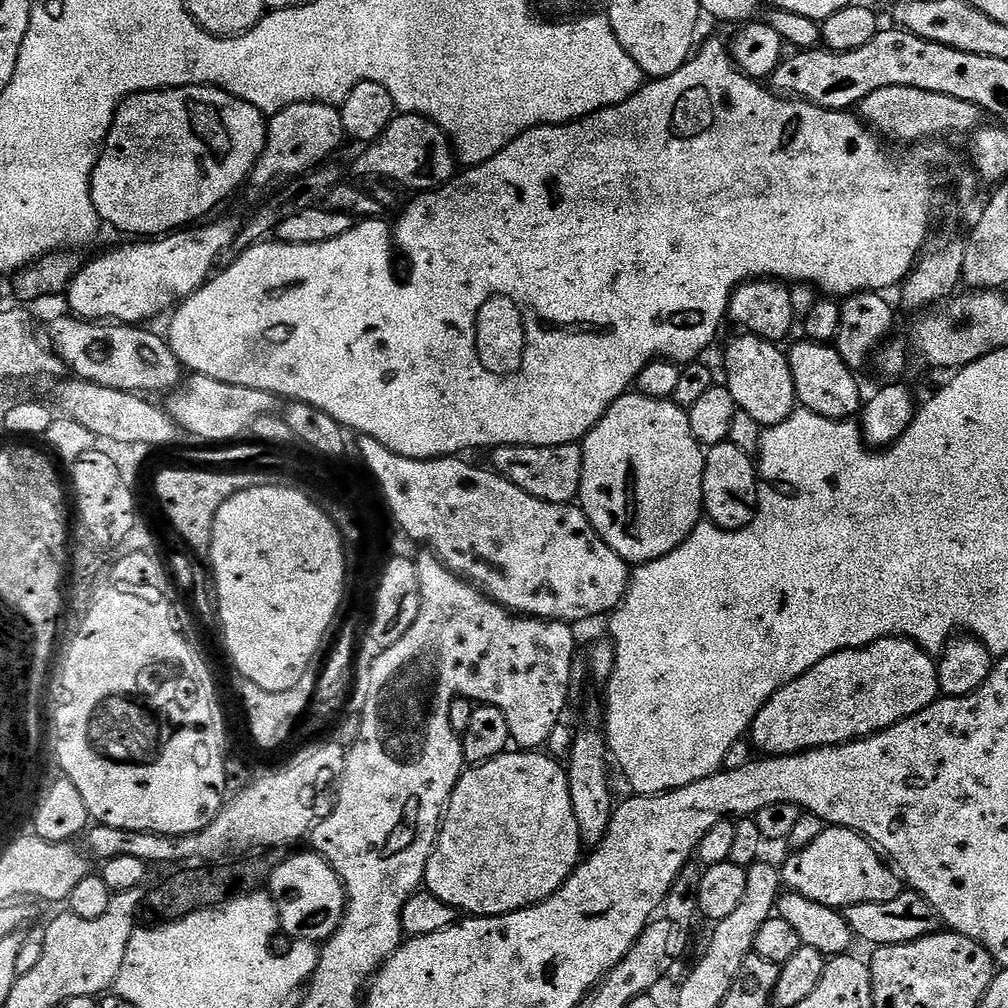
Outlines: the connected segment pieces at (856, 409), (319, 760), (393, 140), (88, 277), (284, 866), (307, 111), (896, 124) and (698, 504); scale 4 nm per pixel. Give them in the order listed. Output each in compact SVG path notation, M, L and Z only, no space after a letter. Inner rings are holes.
M800 338L792 349L787 349L786 355L801 409L805 408L824 420L848 420L852 415L853 419L861 411L862 395L856 381L857 373L842 362L832 344L815 344L812 340Z
M328 740L325 744L308 742L301 752L288 760L285 768L269 776L258 775L247 788L235 793L220 809L211 824L194 836L163 836L153 832L118 830L118 826L93 823L87 829L89 857L103 862L110 858L142 858L156 864L181 862L220 862L225 859L228 847L280 850L283 844L292 844L311 833L319 820L324 820L336 807L336 789L344 772L345 745Z
M398 114L382 135L365 148L368 149L356 160L358 175L385 176L404 188L413 188L411 191L416 194L441 188L450 183L458 172L458 161L448 135L424 116Z
M228 216L225 220L215 220L200 222L159 238L128 242L132 244L104 252L85 268L83 265L66 289L71 315L93 322L140 326L152 322L148 320L154 319L159 312L167 313L177 302L193 296L213 275L220 264L220 256L232 247L240 234L242 224L239 219L236 221Z
M305 850L297 856L281 859L270 877L270 895L276 903L279 931L293 936L296 940L312 940L308 942L323 942L331 938L338 930L344 917L346 897L344 886L338 874L325 862L323 856Z
M317 100L286 106L286 110L275 113L267 121L267 126L266 146L250 177L251 183L256 183L260 188L275 180L299 178L321 167L331 157L328 155L346 140L339 107Z
M886 86L882 90L874 90L874 94L866 94L866 98L862 98L862 102L858 106L858 115L869 128L879 133L881 137L887 138L889 141L901 140L901 145L904 146L943 137L940 136L943 132L972 134L986 120L985 113L970 102L950 98L946 94L914 90L910 86Z
M635 390L629 391L627 394L618 397L606 410L604 417L588 431L588 435L582 441L582 447L584 457L582 458L582 482L580 483L580 495L578 497L579 507L584 509L584 513L588 515L589 522L592 523L599 536L623 560L628 561L629 565L639 566L670 554L675 548L682 546L682 542L686 542L686 538L694 531L696 525L701 523L704 510L704 458L706 452L690 430L690 418L687 411L679 408L672 399L659 400L649 396L641 396Z

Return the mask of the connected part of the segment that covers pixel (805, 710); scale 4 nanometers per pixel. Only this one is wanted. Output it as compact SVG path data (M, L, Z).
M884 636L864 648L830 654L765 702L752 720L751 743L769 756L789 756L884 732L938 699L937 667L929 653L902 636Z

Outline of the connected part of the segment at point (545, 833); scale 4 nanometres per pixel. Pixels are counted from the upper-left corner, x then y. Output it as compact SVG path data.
M509 750L500 756L495 756L493 760L469 767L465 771L456 783L452 797L448 799L448 806L442 817L440 835L436 837L436 846L428 859L426 874L424 875L427 891L433 892L438 898L442 898L442 902L446 902L450 907L459 910L461 913L471 914L473 917L505 916L523 908L531 908L533 904L540 904L543 900L549 900L568 881L572 871L582 859L578 822L574 822L574 806L570 802L568 774L561 765L559 768L550 757L540 755L544 754L536 750Z

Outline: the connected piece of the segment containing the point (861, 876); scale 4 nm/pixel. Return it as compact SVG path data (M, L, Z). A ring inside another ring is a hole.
M825 827L824 832L818 834L818 838L814 838L814 842L810 842L810 846L793 851L791 855L792 857L785 864L782 864L783 887L794 892L800 892L806 898L810 898L822 906L843 910L855 904L894 902L894 898L898 898L901 894L901 877L885 863L881 853L869 841L865 840L859 832L849 828Z

